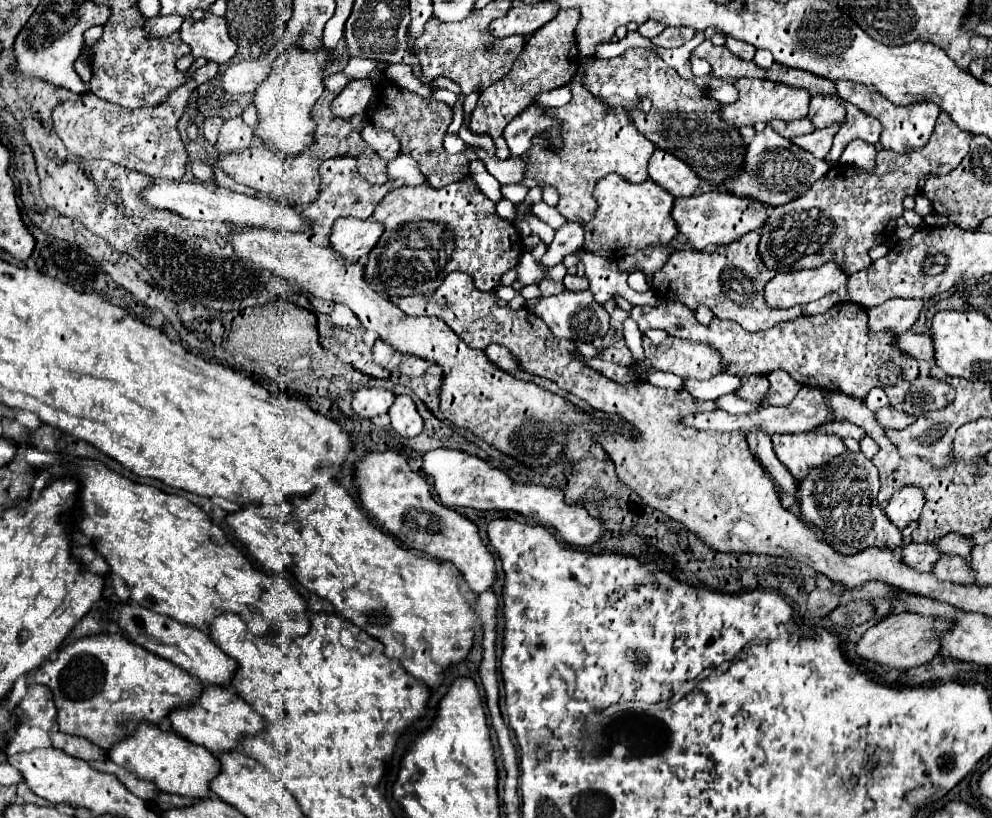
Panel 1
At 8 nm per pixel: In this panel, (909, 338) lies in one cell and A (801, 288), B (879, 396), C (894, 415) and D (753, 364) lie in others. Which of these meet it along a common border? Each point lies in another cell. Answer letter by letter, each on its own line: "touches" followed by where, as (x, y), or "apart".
A: apart
B: apart
C: apart
D: touches (903, 353)

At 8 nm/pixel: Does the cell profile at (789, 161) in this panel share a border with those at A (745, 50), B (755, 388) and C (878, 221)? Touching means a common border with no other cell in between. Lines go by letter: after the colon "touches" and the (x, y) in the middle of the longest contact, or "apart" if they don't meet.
A: apart
B: apart
C: touches (802, 194)

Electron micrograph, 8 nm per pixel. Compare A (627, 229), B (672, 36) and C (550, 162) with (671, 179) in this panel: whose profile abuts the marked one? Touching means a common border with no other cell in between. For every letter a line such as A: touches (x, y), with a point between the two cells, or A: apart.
A: touches (661, 187)
B: apart
C: touches (648, 162)

